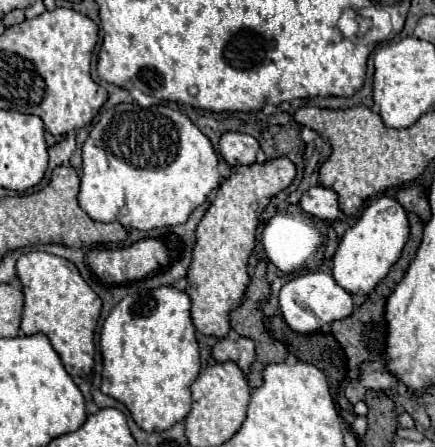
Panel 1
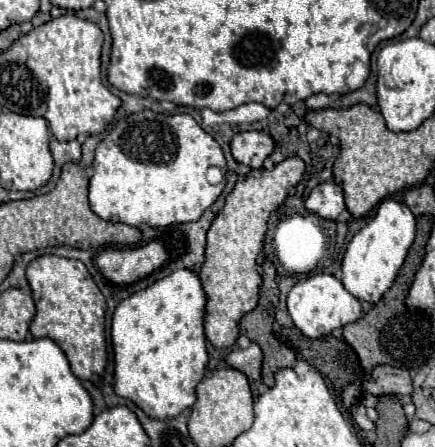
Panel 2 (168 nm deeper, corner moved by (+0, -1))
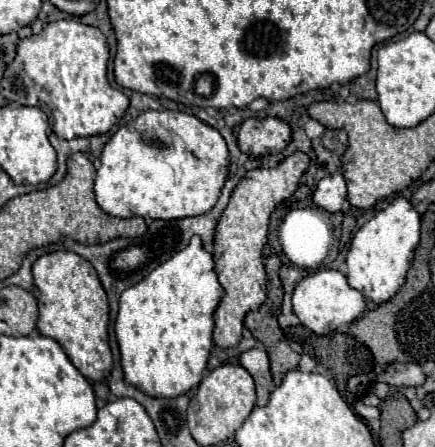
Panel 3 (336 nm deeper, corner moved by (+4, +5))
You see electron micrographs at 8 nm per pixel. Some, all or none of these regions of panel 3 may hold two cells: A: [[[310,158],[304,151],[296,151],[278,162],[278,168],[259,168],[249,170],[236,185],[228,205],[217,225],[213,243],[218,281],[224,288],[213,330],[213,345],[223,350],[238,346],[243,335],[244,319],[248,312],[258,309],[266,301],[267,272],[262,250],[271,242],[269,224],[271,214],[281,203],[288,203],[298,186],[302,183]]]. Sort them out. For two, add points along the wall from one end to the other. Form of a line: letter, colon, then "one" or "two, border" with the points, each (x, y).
A: one

